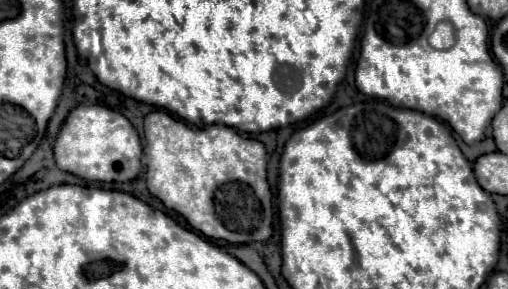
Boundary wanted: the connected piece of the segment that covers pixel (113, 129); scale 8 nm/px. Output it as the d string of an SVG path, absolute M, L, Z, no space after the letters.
M78 105L74 107L60 127L54 141L56 165L88 181L124 183L140 173L142 143L132 123L118 111L104 105Z

